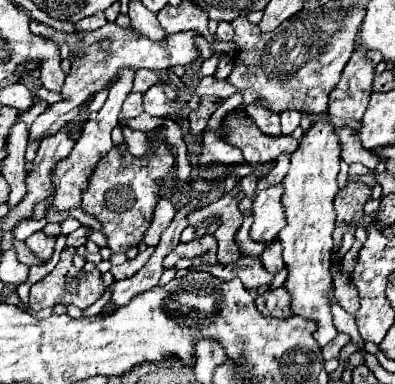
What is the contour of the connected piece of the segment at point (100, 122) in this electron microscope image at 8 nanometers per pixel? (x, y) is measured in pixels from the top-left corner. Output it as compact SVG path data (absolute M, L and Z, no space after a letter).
M120 69L118 71L118 79L114 79L114 85L110 87L110 93L108 93L108 99L106 99L104 107L98 111L98 115L94 115L94 119L90 119L84 125L84 129L82 129L82 133L80 133L80 137L78 137L78 141L76 141L70 157L66 157L66 161L58 163L58 167L50 175L50 181L54 181L54 191L50 193L50 197L52 197L50 207L52 209L56 209L56 211L68 211L72 207L80 207L80 193L86 189L86 181L92 175L92 169L96 167L98 157L102 157L104 153L108 153L108 149L112 147L110 131L118 125L120 107L122 107L126 95L132 91L134 75L136 75L136 71L130 73L130 69Z

